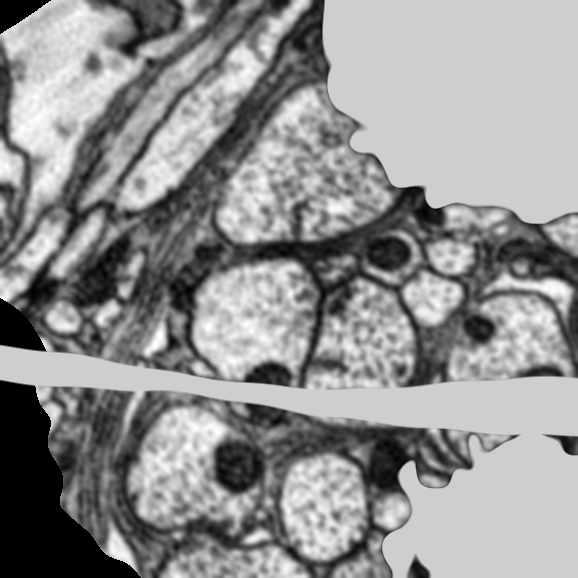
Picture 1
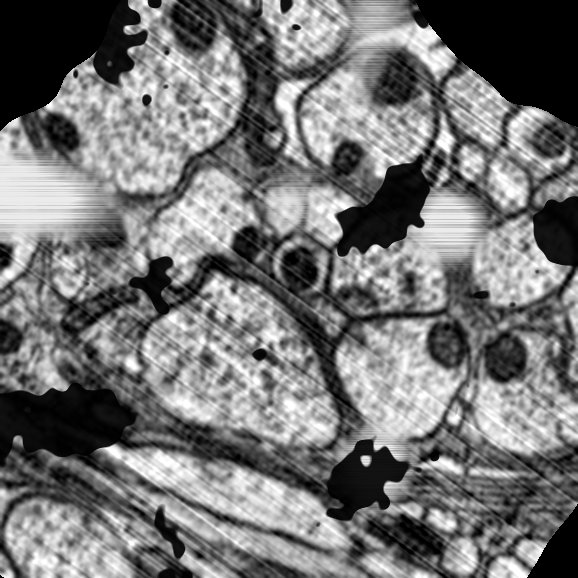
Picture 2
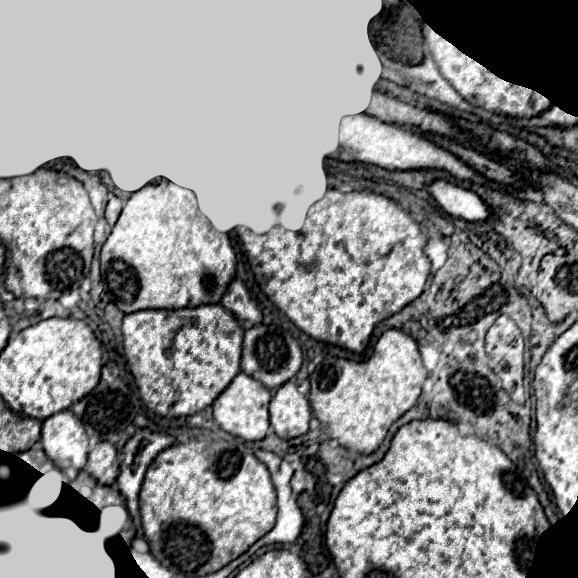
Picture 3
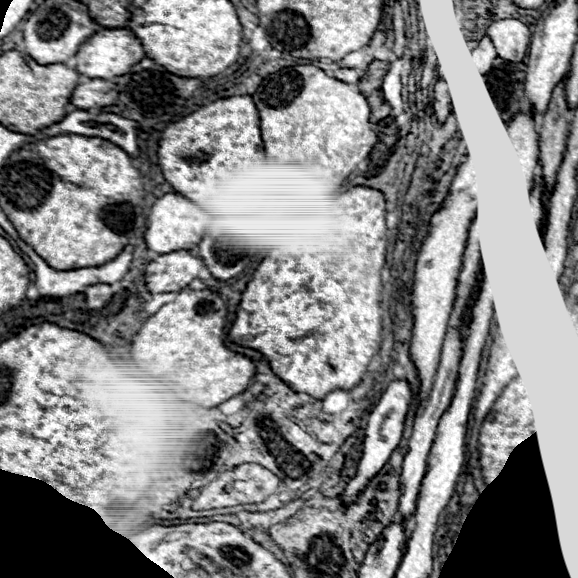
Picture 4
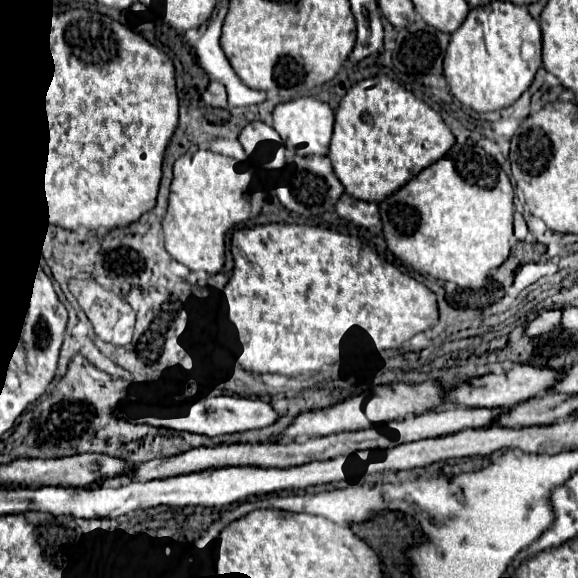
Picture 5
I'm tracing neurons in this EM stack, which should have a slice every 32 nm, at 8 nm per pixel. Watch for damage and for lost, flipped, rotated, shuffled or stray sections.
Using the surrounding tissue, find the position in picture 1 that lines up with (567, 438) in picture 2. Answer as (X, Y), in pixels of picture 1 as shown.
(140, 497)

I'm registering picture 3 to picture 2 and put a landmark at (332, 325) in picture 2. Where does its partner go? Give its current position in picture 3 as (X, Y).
(238, 297)

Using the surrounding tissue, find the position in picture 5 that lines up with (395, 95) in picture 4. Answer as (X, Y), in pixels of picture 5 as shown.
(523, 280)

